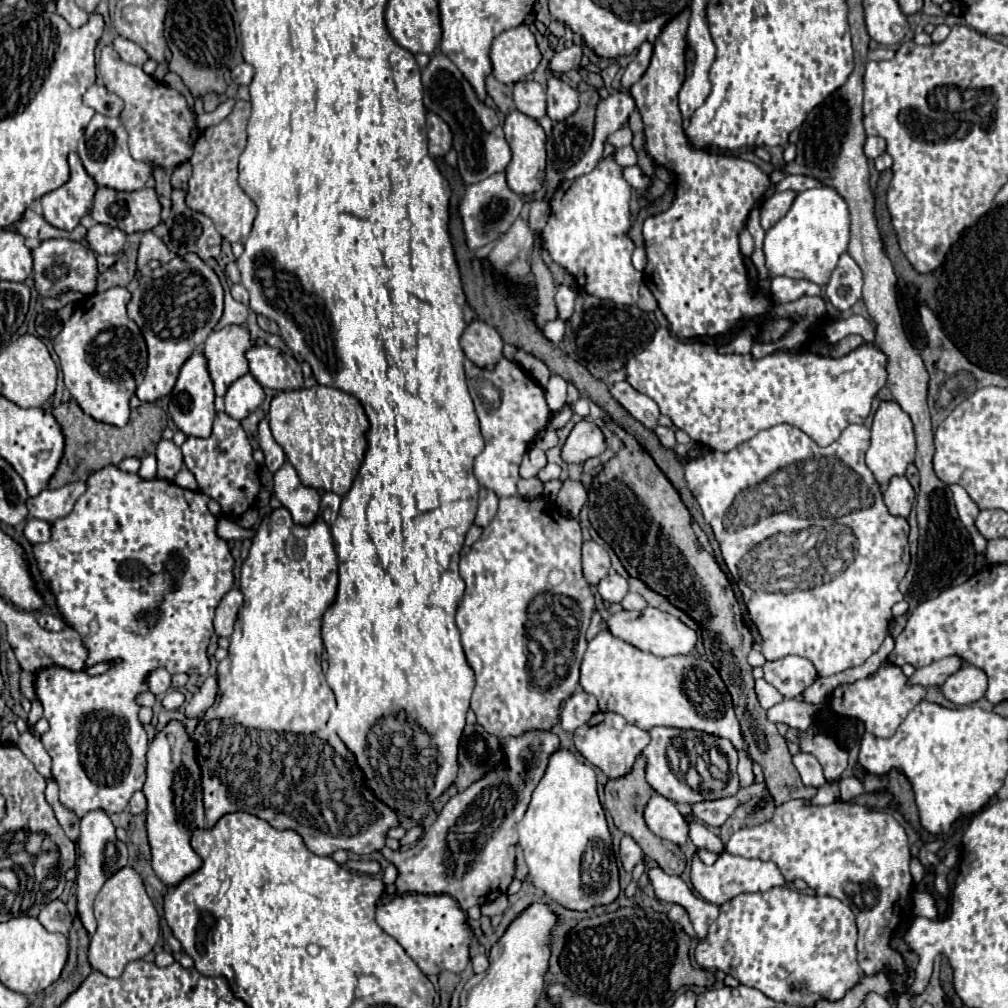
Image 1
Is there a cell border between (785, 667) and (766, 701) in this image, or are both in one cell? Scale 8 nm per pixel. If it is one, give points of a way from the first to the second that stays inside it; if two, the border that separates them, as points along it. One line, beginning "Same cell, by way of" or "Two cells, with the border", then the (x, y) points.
Two cells, with the border (763, 679), (766, 680), (768, 684), (772, 684), (774, 688), (777, 688), (785, 699)

